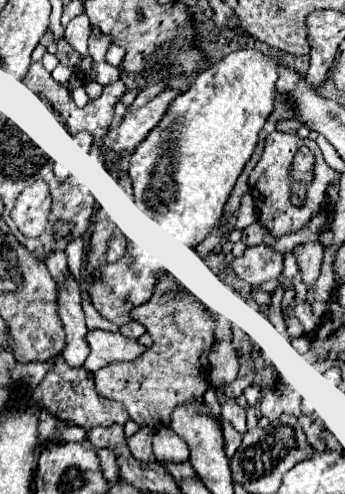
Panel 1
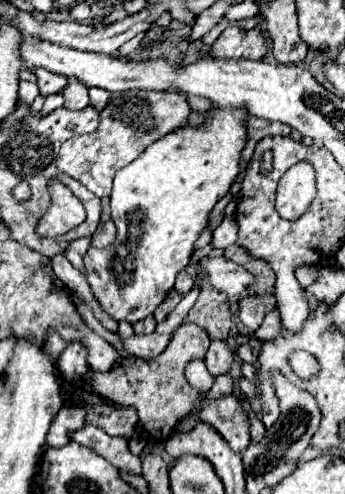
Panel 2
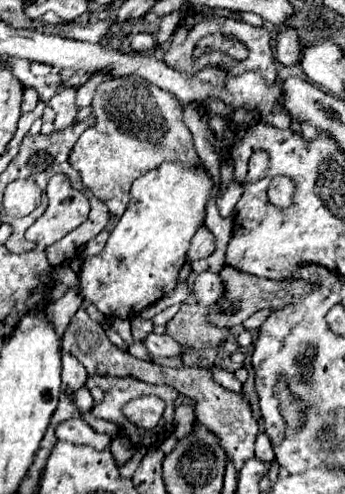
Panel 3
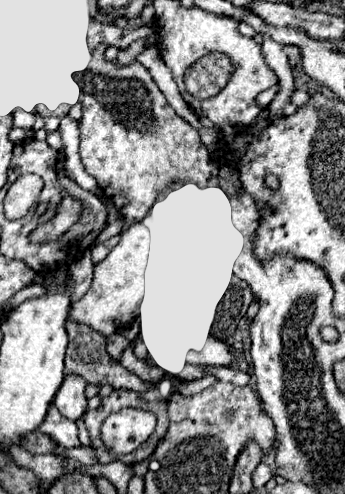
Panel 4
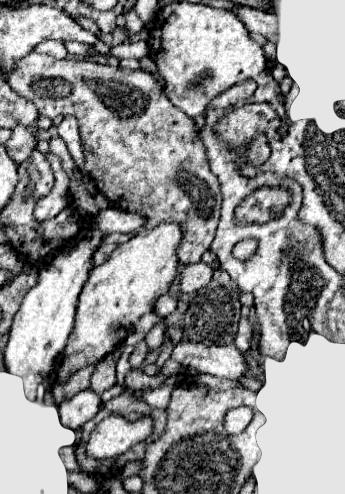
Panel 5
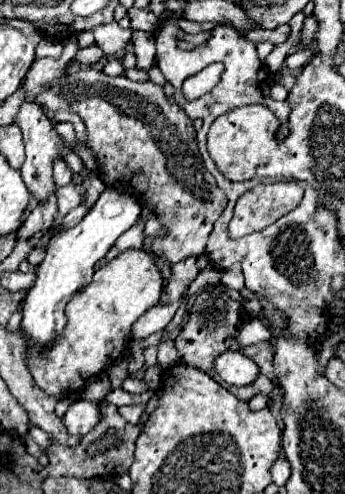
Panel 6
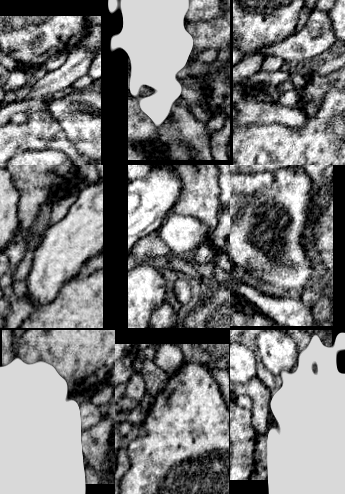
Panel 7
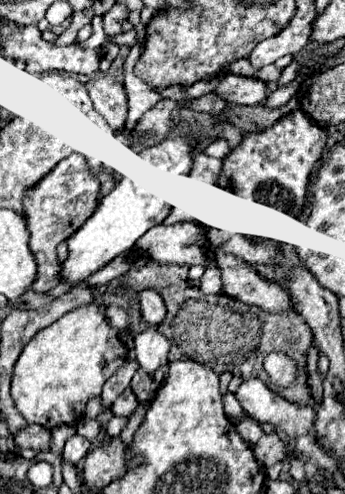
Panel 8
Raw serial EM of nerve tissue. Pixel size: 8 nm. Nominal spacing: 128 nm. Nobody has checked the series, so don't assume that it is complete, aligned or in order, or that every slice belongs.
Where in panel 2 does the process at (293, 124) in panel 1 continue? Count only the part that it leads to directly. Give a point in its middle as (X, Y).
(256, 130)

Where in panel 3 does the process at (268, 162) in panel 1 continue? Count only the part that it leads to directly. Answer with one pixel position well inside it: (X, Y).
(334, 224)

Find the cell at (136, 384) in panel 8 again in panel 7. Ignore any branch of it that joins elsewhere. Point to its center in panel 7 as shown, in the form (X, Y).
(155, 378)

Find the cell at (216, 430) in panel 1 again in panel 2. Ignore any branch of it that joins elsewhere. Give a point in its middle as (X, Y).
(204, 442)

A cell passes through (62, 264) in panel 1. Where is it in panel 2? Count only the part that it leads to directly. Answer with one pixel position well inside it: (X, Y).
(75, 282)

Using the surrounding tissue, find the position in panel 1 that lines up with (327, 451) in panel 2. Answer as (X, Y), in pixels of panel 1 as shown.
(313, 459)

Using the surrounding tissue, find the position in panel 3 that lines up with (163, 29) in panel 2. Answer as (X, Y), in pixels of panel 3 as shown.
(158, 23)

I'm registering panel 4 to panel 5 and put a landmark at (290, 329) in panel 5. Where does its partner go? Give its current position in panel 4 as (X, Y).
(286, 333)

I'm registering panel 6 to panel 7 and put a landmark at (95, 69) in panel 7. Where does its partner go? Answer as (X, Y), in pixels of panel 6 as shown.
(110, 53)

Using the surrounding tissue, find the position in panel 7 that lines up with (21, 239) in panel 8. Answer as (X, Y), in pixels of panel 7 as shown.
(15, 213)

